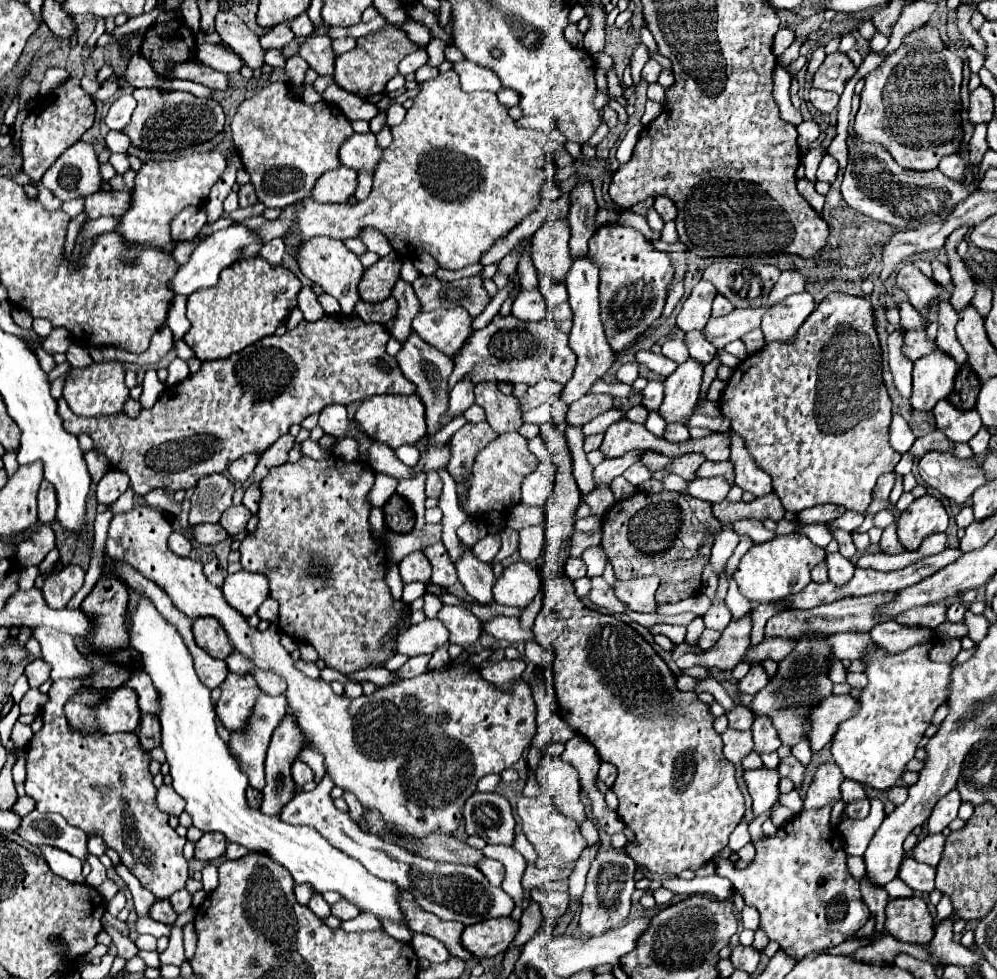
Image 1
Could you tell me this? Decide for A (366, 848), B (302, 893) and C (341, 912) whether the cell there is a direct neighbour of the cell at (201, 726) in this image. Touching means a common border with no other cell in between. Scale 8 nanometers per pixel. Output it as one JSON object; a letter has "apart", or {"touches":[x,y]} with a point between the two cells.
{"A":{"touches":[343,851]},"B":{"touches":[308,883]},"C":{"touches":[351,904]}}

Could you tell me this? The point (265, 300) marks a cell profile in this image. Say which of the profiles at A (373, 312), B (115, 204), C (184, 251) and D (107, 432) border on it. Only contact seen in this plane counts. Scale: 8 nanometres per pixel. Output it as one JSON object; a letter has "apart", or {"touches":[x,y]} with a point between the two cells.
{"A":"apart","B":"apart","C":"apart","D":{"touches":[240,350]}}

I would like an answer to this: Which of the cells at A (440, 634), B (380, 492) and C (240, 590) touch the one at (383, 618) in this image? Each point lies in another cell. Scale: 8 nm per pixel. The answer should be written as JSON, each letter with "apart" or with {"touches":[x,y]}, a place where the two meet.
{"A":{"touches":[396,644]},"B":{"touches":[370,491]},"C":{"touches":[261,574]}}

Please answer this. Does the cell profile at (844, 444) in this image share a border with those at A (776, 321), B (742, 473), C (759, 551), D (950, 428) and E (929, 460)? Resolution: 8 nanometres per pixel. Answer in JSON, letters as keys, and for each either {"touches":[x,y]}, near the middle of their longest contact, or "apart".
{"A":{"touches":[797,329]},"B":{"touches":[754,460]},"C":"apart","D":"apart","E":"apart"}

